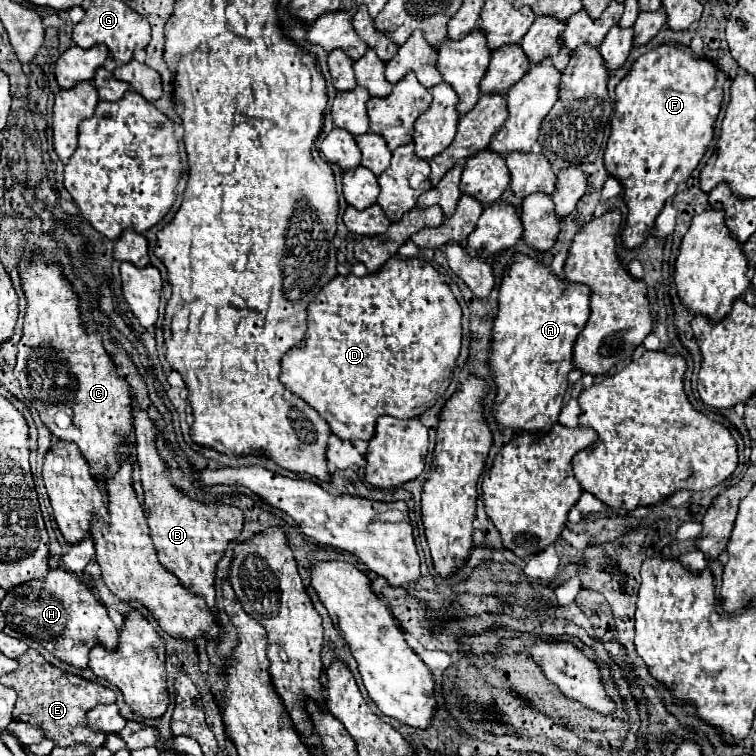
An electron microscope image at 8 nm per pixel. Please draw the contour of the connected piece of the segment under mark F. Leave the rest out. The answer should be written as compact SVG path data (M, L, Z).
M663 43L663 45L655 47L655 49L651 49L649 53L641 55L633 63L631 71L627 73L627 77L623 77L621 83L617 85L617 89L615 89L615 113L611 117L611 135L607 139L607 149L605 149L605 167L607 167L607 171L611 175L615 175L617 179L621 179L623 189L625 189L625 201L627 201L627 207L629 207L629 215L627 215L627 221L625 221L625 227L623 227L623 233L621 233L621 239L623 239L625 247L629 247L629 249L637 247L637 245L641 245L653 233L655 219L661 213L661 209L665 207L665 201L675 195L679 183L683 183L683 181L689 179L689 175L699 165L701 157L705 155L705 151L707 151L707 147L709 147L709 143L711 143L711 139L715 135L715 121L717 121L717 115L719 115L721 103L723 103L723 89L721 89L721 85L717 81L717 75L719 75L717 65L711 63L711 61L707 61L707 59L703 59L703 57L697 57L691 47L687 47L683 43Z

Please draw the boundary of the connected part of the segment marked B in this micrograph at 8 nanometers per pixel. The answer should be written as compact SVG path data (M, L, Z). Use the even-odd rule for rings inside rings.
M133 399L133 427L135 427L135 455L139 461L139 475L141 475L141 485L145 491L145 513L147 513L147 523L151 529L151 539L157 549L159 561L179 577L181 583L185 583L191 591L199 593L205 597L207 605L211 607L213 613L215 609L215 567L217 561L223 557L227 543L237 539L241 529L243 529L243 513L235 505L205 505L189 495L185 495L179 487L171 483L171 471L165 465L163 457L159 455L157 449L157 427L155 421L149 419L147 411L141 409Z

